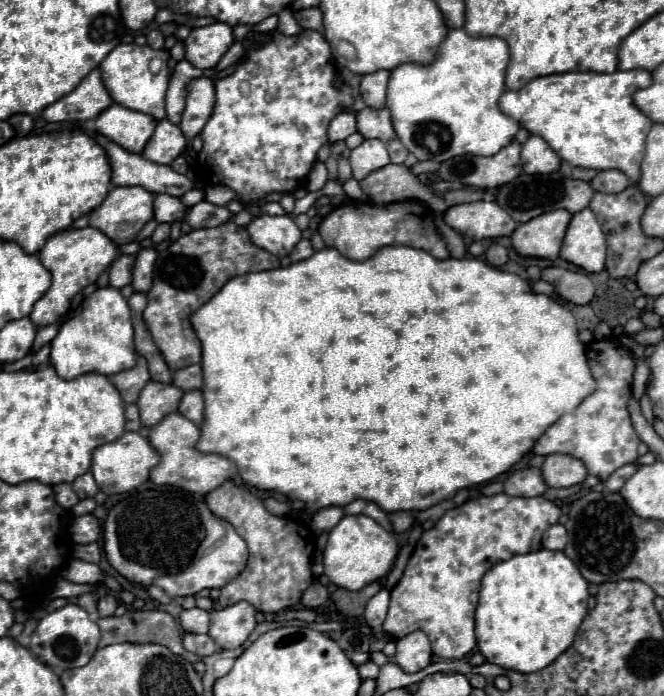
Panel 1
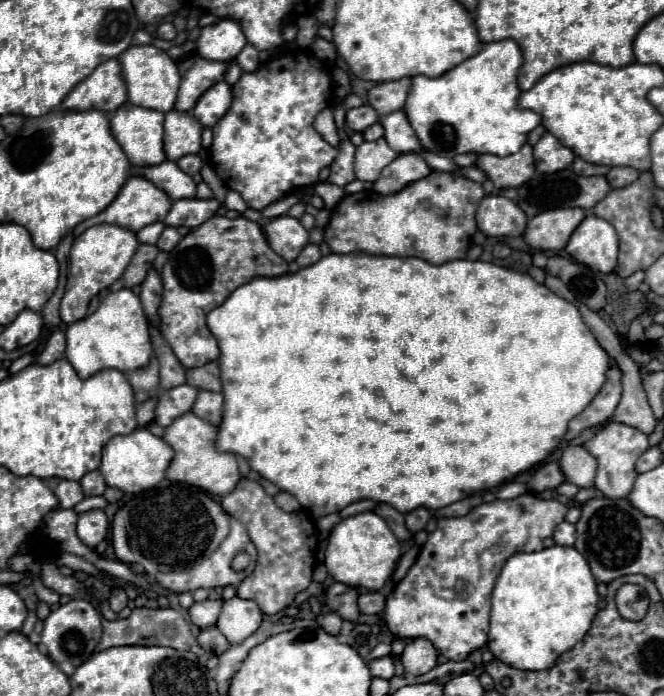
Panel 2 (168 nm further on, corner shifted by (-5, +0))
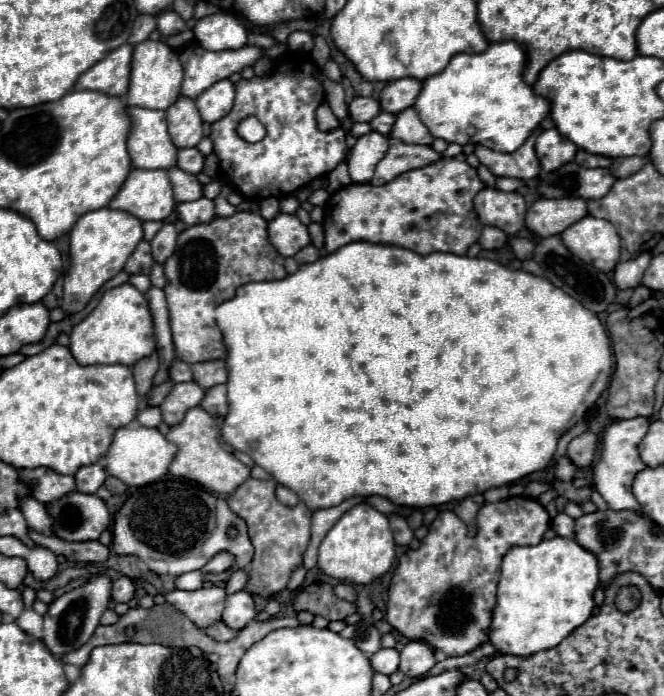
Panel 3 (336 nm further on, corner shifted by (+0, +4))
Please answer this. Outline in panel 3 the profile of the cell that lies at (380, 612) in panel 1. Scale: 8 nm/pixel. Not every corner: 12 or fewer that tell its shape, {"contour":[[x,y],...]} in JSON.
{"contour":[[344,582],[334,586],[338,598],[354,602],[356,590]]}

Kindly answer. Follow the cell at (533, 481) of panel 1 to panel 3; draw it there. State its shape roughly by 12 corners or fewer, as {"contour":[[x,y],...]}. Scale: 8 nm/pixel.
{"contour":[[562,456],[554,464],[558,480],[572,480],[576,466]]}

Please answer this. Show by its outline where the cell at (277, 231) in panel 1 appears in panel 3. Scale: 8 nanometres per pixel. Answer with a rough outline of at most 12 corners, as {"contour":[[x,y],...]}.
{"contour":[[294,214],[268,222],[272,246],[286,258],[310,244]]}

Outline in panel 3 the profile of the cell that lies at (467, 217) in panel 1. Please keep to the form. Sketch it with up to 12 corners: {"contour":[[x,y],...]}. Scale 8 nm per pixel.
{"contour":[[484,188],[474,210],[486,226],[508,236],[524,228],[518,192]]}

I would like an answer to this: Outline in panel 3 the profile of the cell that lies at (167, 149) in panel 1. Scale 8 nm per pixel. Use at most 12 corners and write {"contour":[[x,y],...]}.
{"contour":[[192,98],[168,110],[168,132],[178,148],[202,140],[202,118]]}

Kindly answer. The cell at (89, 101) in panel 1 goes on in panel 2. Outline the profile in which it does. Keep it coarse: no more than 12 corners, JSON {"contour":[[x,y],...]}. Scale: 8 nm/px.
{"contour":[[119,62],[95,68],[63,110],[115,112],[127,100]]}

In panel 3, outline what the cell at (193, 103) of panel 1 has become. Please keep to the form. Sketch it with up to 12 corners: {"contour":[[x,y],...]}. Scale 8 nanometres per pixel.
{"contour":[[216,82],[196,98],[202,120],[224,118],[234,104],[234,84]]}

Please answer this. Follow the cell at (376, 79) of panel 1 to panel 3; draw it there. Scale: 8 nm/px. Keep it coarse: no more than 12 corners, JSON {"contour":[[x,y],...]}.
{"contour":[[392,80],[380,94],[384,112],[414,106],[422,82]]}

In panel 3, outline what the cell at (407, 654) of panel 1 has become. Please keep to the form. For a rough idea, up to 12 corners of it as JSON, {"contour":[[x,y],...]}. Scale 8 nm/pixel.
{"contour":[[408,642],[400,652],[400,670],[424,676],[434,664],[434,650]]}

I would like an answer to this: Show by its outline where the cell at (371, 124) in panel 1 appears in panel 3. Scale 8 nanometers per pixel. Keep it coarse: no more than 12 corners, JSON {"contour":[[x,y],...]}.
{"contour":[[414,108],[396,116],[390,136],[410,144],[432,144],[434,136]]}

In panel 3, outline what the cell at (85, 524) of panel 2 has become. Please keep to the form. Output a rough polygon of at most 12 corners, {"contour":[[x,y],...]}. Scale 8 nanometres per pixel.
{"contour":[[72,492],[48,504],[52,534],[98,540],[111,516],[96,494]]}

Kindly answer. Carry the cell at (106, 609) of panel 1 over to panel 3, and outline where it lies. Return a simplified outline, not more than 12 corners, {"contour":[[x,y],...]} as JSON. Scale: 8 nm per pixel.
{"contour":[[128,576],[114,580],[114,602],[130,602],[136,586]]}

